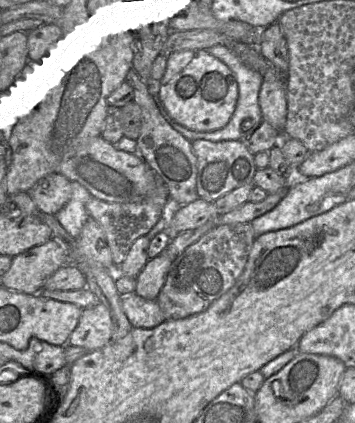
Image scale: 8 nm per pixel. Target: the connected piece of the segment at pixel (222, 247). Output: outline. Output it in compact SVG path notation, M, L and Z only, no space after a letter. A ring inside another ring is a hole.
M250 223L223 224L188 246L172 262L156 299L166 319L182 319L203 312L231 289L244 271L255 238Z

